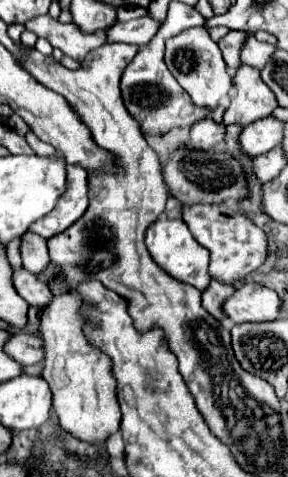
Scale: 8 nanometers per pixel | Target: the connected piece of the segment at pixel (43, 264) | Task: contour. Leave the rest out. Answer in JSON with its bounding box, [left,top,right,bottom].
[21,232,49,276]

